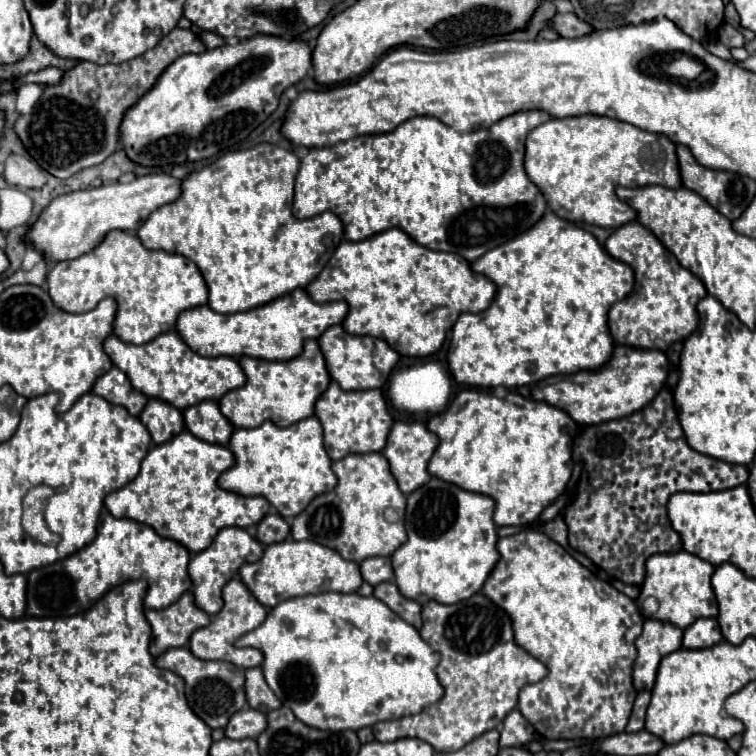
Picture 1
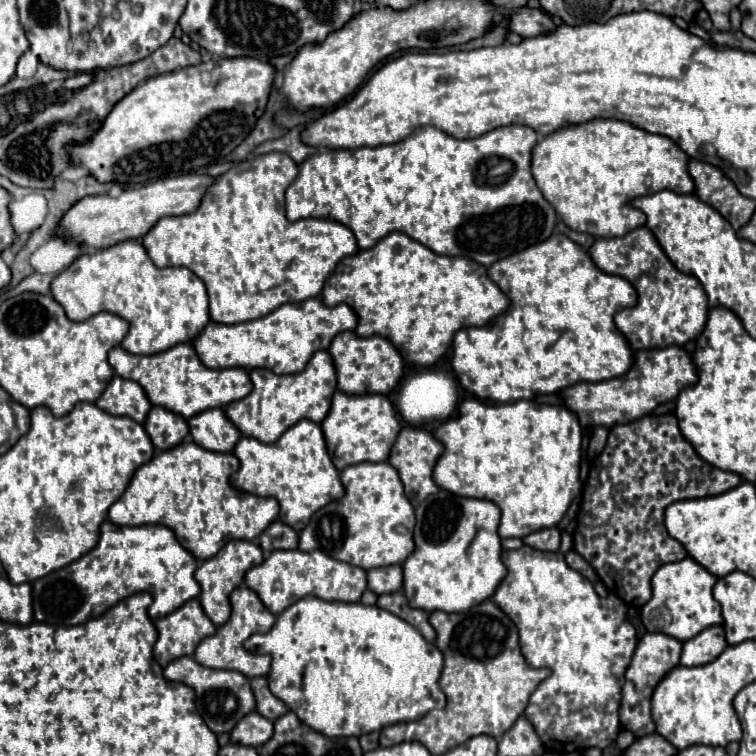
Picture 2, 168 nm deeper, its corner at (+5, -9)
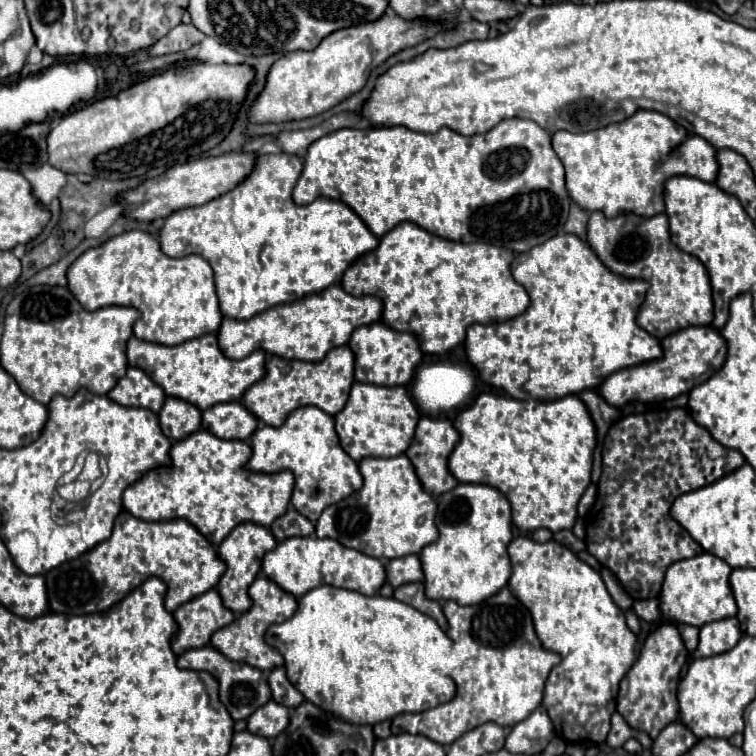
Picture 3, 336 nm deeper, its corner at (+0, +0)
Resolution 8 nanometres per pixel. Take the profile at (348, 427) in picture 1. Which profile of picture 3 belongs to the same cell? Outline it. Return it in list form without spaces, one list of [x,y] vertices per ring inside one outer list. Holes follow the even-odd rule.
[[[353,383],[345,407],[335,415],[335,429],[343,451],[353,461],[361,461],[363,457],[395,457],[409,447],[417,419],[417,407],[409,399],[405,387]]]

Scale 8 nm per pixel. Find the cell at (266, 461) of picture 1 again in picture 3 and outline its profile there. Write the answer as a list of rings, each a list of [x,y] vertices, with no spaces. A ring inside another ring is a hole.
[[[317,407],[295,409],[281,427],[261,425],[251,435],[251,449],[253,455],[245,469],[255,473],[281,473],[289,469],[295,477],[291,505],[313,523],[325,507],[355,493],[363,485],[357,463],[339,445],[333,417]]]

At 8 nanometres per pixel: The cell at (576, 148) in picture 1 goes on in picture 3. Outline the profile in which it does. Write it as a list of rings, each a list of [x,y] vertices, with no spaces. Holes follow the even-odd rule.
[[[637,111],[629,119],[621,123],[611,123],[597,131],[587,133],[569,133],[569,131],[557,131],[551,137],[553,151],[561,159],[565,167],[565,187],[569,197],[585,211],[601,211],[607,219],[613,219],[613,215],[621,213],[635,213],[639,217],[653,217],[663,211],[663,183],[677,175],[689,175],[697,177],[705,183],[713,183],[717,177],[717,161],[715,161],[715,149],[699,135],[687,135],[687,131],[671,121],[667,115],[657,111]]]

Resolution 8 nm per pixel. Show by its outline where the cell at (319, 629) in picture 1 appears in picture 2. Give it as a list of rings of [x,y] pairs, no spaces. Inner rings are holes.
[[[306,596],[286,608],[270,632],[252,634],[244,642],[244,648],[254,654],[272,654],[272,670],[268,674],[272,694],[284,700],[304,724],[316,732],[324,732],[324,736],[362,736],[382,730],[388,724],[418,720],[436,706],[446,706],[446,696],[438,686],[444,668],[442,652],[426,642],[406,620],[378,606],[326,602]]]

